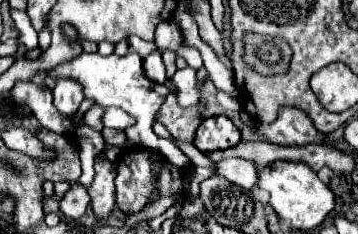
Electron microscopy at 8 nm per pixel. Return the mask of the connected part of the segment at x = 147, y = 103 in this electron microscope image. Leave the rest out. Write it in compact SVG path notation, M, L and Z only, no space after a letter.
M82 53L80 57L68 61L68 65L60 65L60 69L52 69L50 75L54 79L64 79L64 77L76 77L82 85L84 85L84 95L88 99L92 99L94 103L98 103L100 107L120 107L132 115L136 119L136 125L125 130L126 137L129 141L134 141L142 147L154 147L173 165L180 169L190 166L190 161L181 150L170 140L156 137L156 133L152 131L152 125L156 121L156 113L160 109L160 105L164 103L166 95L172 93L172 89L168 85L160 85L154 83L146 77L144 69L142 69L142 59L140 55L126 55L126 57L118 57L116 53L102 57L100 53Z

